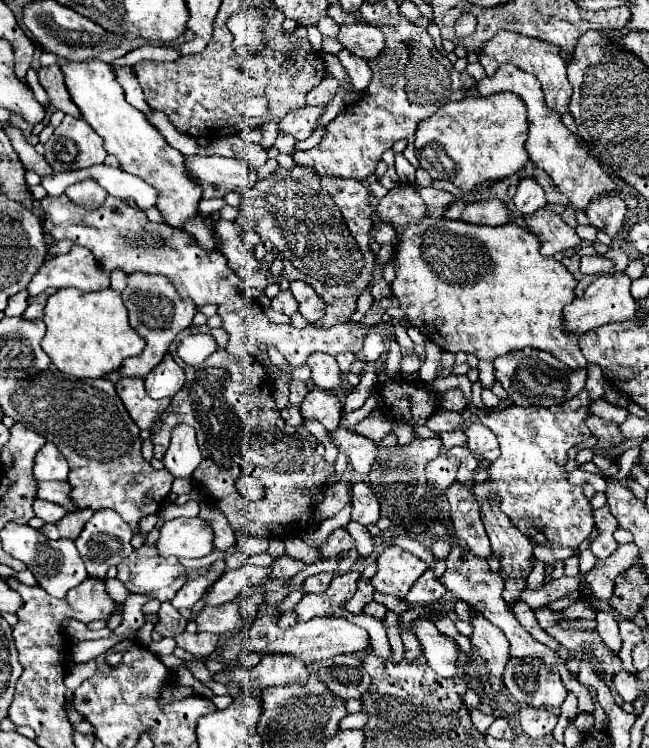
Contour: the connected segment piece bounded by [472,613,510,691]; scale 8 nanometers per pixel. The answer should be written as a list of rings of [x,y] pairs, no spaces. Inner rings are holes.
[[[476,613],[476,619],[472,621],[472,643],[478,647],[480,657],[488,663],[488,681],[498,691],[502,687],[502,673],[504,665],[508,663],[508,639],[504,633],[488,623],[480,613]]]

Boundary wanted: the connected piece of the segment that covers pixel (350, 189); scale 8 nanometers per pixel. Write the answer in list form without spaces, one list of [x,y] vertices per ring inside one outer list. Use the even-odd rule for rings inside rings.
[[[336,179],[334,203],[344,215],[350,235],[356,239],[362,255],[370,253],[370,231],[372,231],[372,209],[368,203],[368,187],[356,179]]]

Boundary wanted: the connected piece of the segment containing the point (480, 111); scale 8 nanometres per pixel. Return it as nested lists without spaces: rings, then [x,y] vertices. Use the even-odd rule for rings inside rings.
[[[496,93],[488,97],[466,97],[446,103],[432,117],[424,119],[416,129],[414,151],[434,179],[444,179],[470,191],[486,181],[500,181],[528,163],[524,141],[528,135],[526,107],[514,93]]]

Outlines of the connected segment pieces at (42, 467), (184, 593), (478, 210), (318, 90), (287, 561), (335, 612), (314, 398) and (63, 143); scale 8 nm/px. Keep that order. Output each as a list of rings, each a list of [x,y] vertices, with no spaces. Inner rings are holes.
[[[46,443],[34,457],[34,479],[36,481],[66,481],[68,463],[56,445]]]
[[[216,561],[216,563],[212,565],[212,571],[210,571],[208,575],[198,577],[198,579],[194,579],[194,581],[188,581],[188,583],[182,587],[182,589],[176,593],[176,597],[172,599],[172,605],[174,605],[176,609],[182,609],[182,607],[192,609],[192,607],[200,601],[204,589],[206,589],[208,585],[212,585],[212,583],[220,577],[222,571],[224,571],[224,561]]]
[[[486,199],[486,201],[452,201],[444,213],[448,219],[462,219],[476,225],[504,225],[510,223],[510,211],[504,201],[500,199]]]
[[[324,77],[322,83],[318,87],[314,87],[308,95],[306,95],[306,101],[308,105],[318,106],[325,105],[334,97],[338,89],[338,79],[336,77]]]
[[[278,557],[270,569],[270,577],[272,579],[290,579],[294,577],[296,573],[300,573],[304,569],[304,563],[298,561],[298,559],[292,559],[292,557]]]
[[[348,571],[344,575],[336,575],[324,595],[304,595],[304,599],[294,609],[298,621],[310,621],[314,617],[338,617],[356,623],[358,615],[348,613],[344,605],[356,593],[358,577],[358,571]]]
[[[312,389],[300,403],[300,413],[304,419],[318,421],[328,431],[334,431],[340,425],[342,403],[340,403],[338,395],[334,395],[334,393],[328,393],[322,389]]]
[[[66,115],[46,141],[46,161],[54,171],[82,169],[104,163],[106,151],[102,137],[80,117]]]

